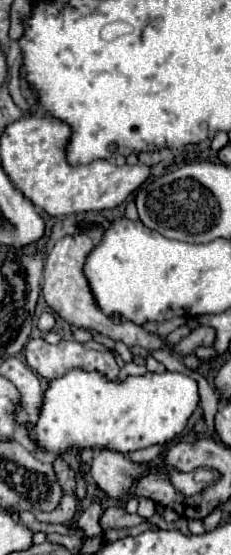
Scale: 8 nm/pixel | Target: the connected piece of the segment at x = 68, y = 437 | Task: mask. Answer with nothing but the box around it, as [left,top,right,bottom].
[29,369,199,453]

